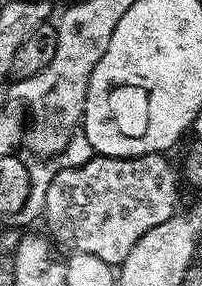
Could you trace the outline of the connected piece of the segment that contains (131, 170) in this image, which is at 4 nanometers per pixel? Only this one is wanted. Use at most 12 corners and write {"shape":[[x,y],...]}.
{"shape":[[165,154],[94,156],[46,193],[49,236],[118,267],[177,212]]}

